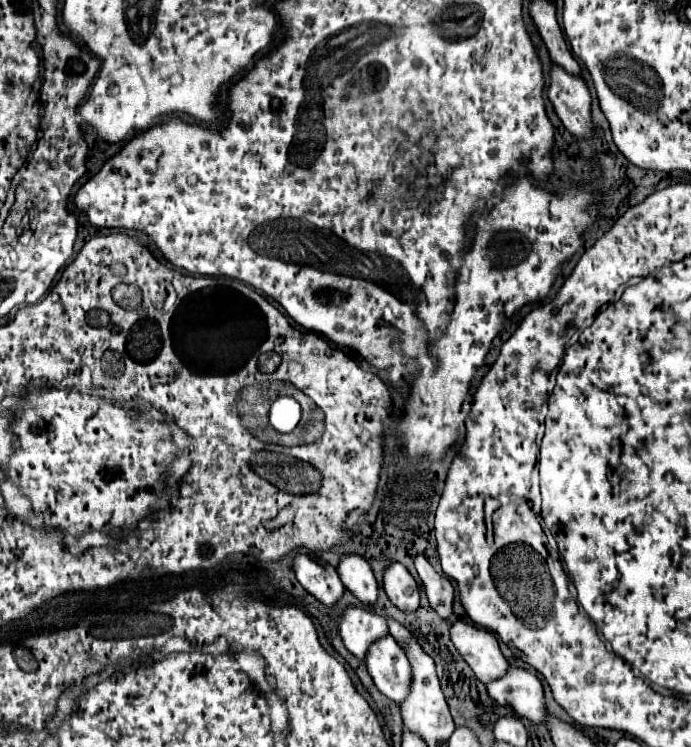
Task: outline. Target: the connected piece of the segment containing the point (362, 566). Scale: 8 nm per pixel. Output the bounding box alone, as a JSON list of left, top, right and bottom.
[337,554,377,604]

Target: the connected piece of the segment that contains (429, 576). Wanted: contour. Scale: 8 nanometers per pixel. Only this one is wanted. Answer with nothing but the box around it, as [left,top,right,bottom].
[415,554,453,620]

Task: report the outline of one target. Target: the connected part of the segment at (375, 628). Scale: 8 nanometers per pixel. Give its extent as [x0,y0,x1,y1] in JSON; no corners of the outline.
[339,606,387,660]

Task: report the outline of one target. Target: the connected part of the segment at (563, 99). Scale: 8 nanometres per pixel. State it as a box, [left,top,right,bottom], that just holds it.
[547,62,593,158]

